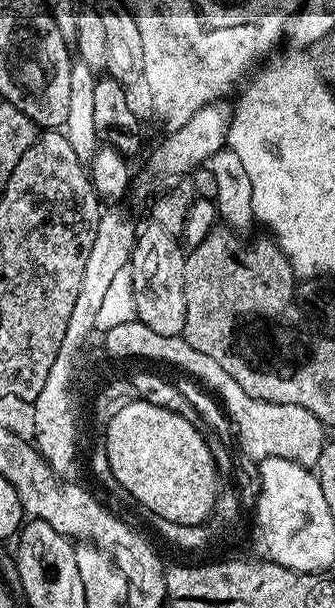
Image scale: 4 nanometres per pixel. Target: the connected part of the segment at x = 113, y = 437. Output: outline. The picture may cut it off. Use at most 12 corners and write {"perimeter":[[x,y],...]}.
{"perimeter":[[136,400],[104,431],[116,482],[149,515],[204,525],[207,437]]}

